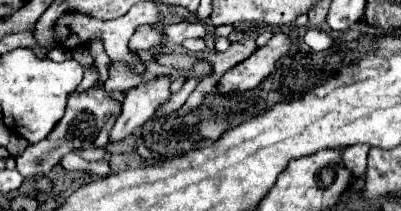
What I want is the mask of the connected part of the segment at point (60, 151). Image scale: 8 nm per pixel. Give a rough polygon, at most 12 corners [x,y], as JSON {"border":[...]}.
{"border":[[103,84],[71,92],[45,140],[17,158],[25,178],[47,174],[97,138],[121,104]]}

